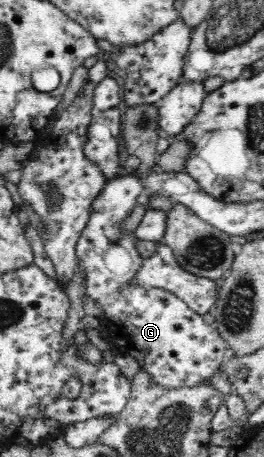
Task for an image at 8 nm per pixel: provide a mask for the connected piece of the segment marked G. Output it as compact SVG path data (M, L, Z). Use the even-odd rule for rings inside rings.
M128 175L128 177L118 177L114 181L107 182L101 190L100 196L92 201L90 219L76 243L78 260L76 268L80 272L84 272L86 296L96 300L96 304L104 310L104 315L100 319L103 328L96 333L80 329L74 335L74 346L82 354L84 345L88 341L98 339L102 344L110 346L116 353L134 357L140 365L140 370L148 372L150 380L156 382L162 389L196 387L198 384L208 381L218 371L220 365L230 354L229 345L223 337L220 337L218 330L213 325L206 324L202 315L190 309L173 293L159 287L144 287L131 283L144 260L136 248L138 238L134 236L134 233L121 231L121 227L123 221L131 214L133 207L137 205L136 199L143 193L146 193L146 190L141 177Z

